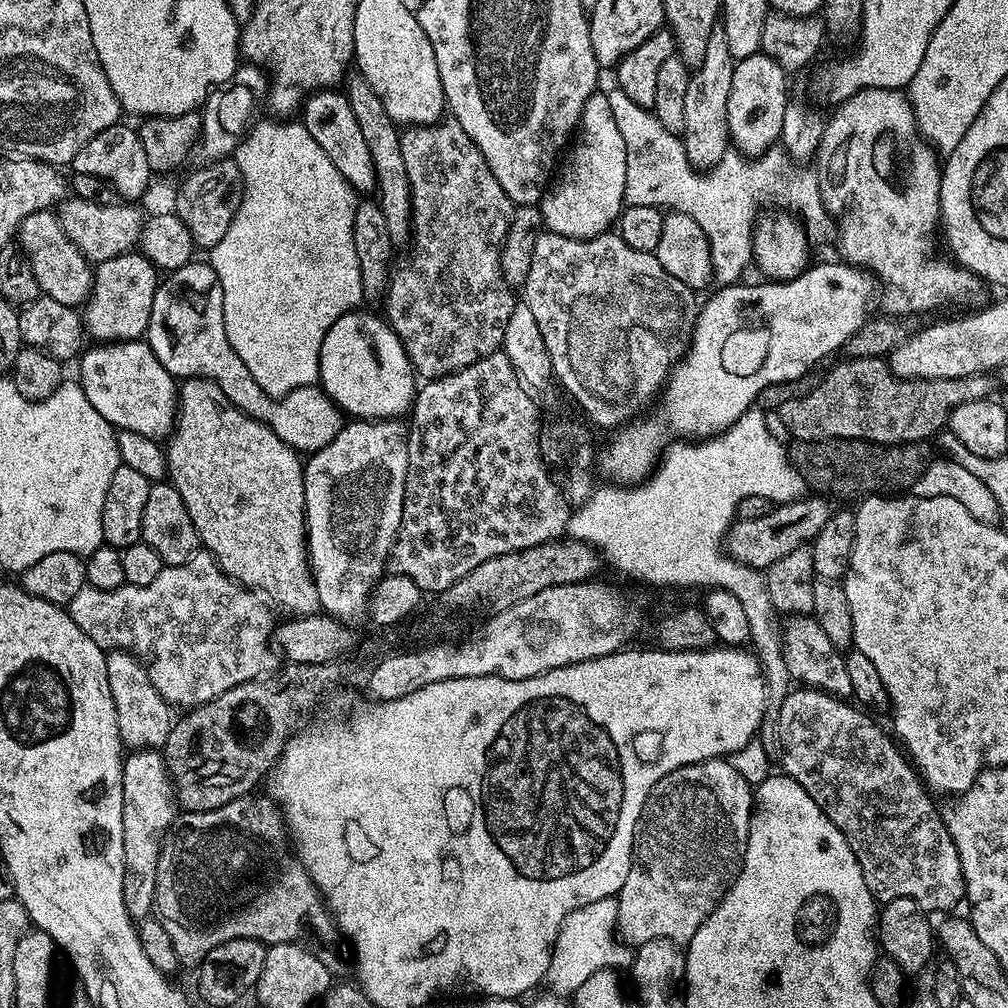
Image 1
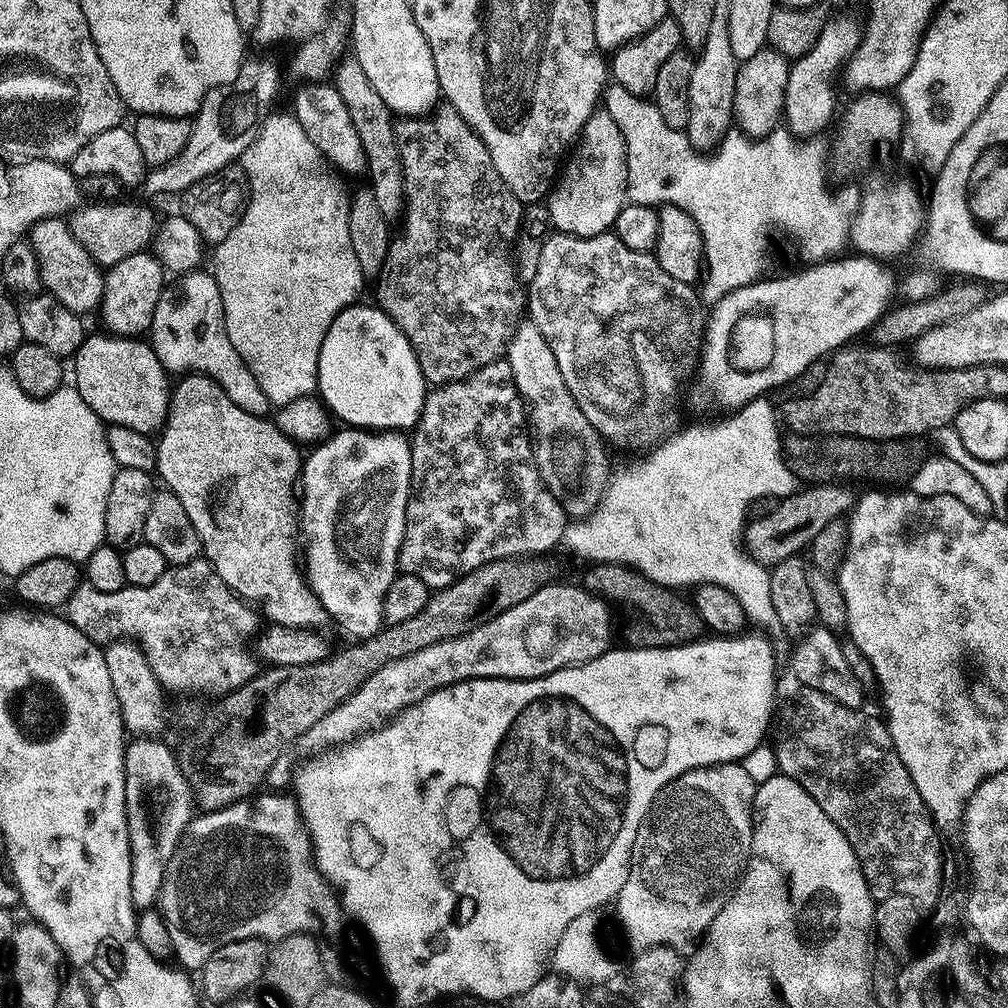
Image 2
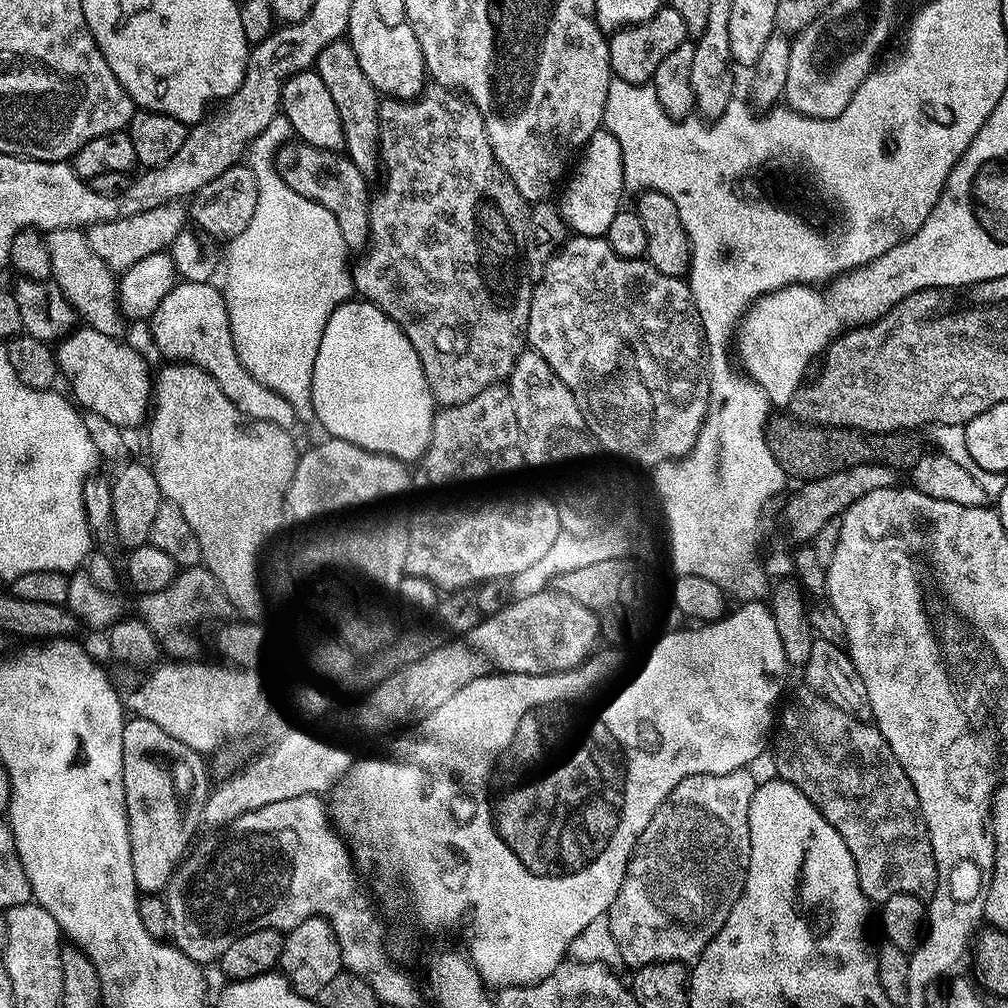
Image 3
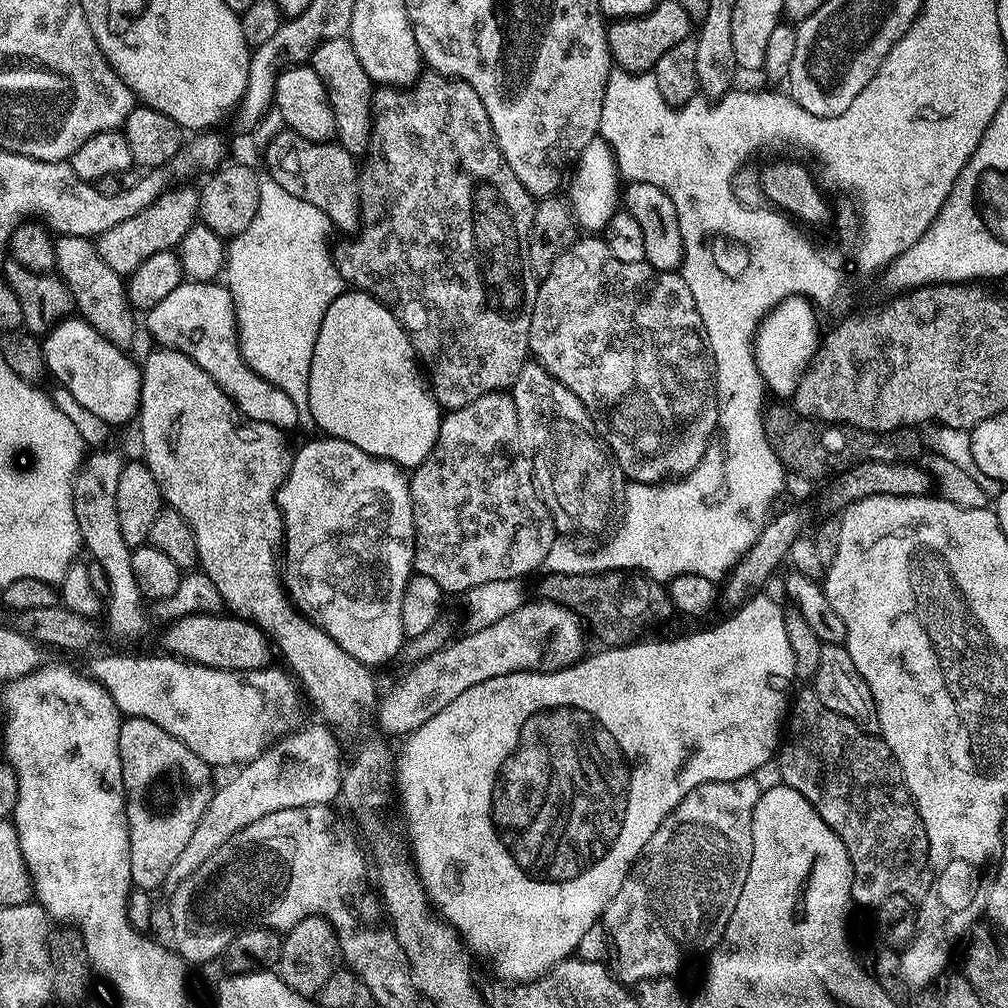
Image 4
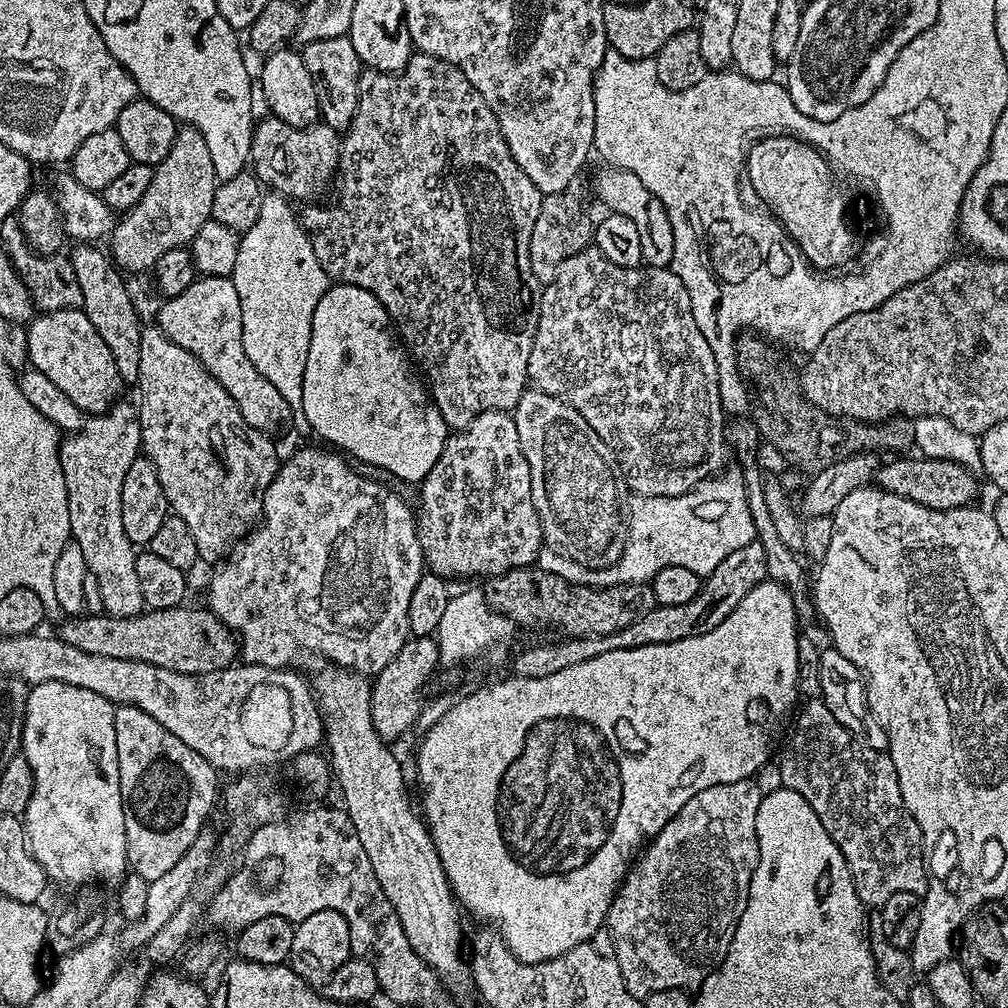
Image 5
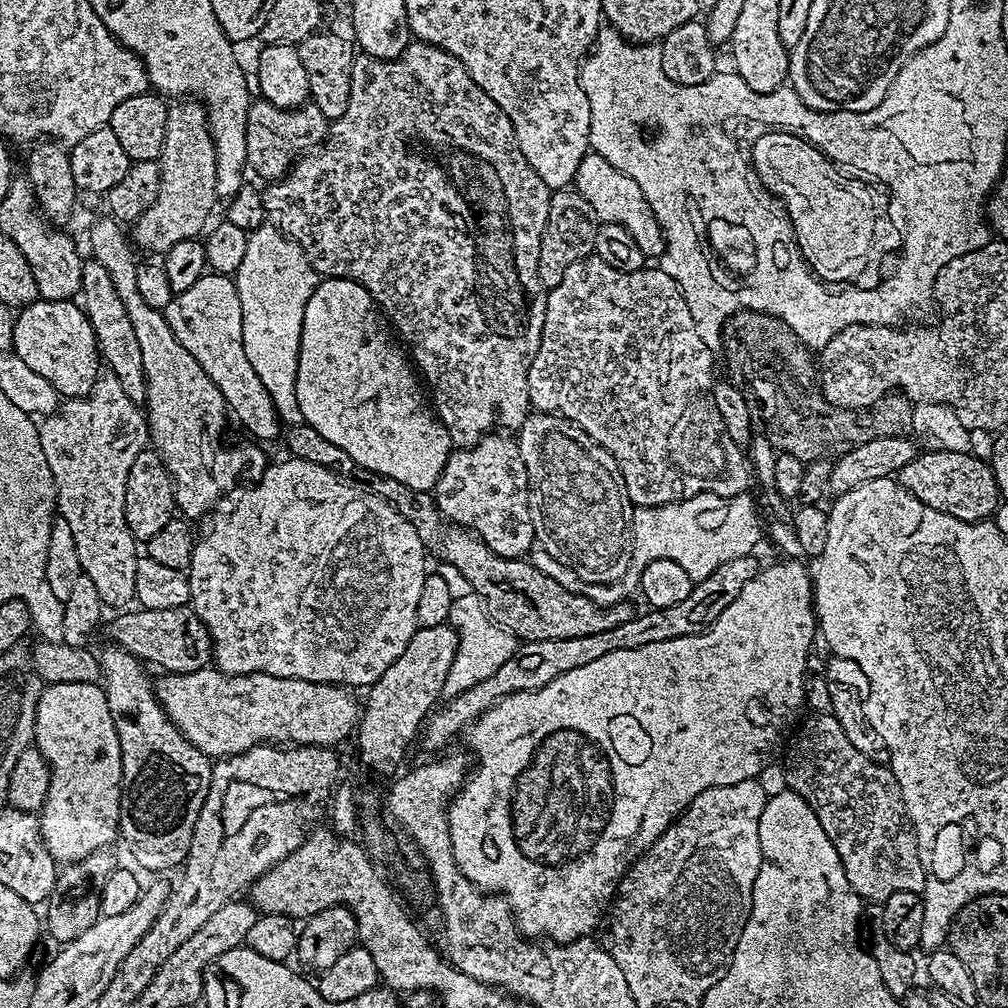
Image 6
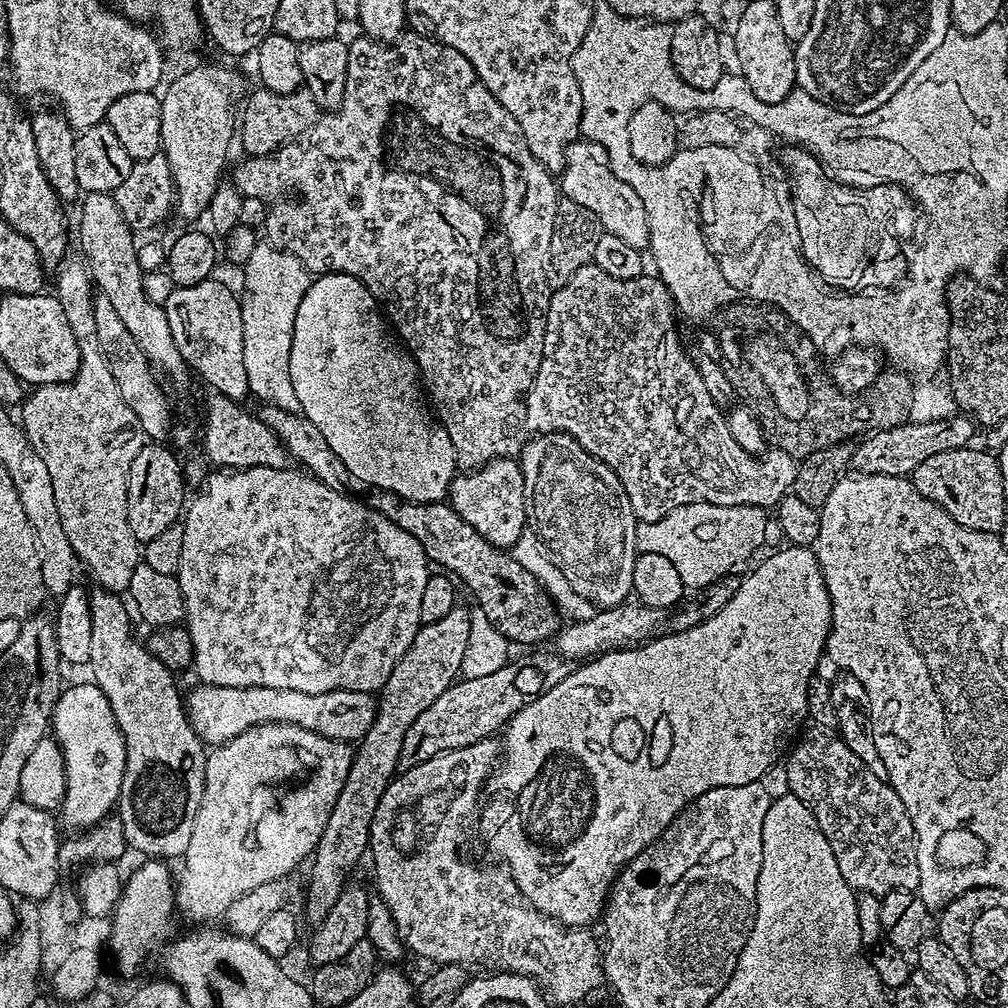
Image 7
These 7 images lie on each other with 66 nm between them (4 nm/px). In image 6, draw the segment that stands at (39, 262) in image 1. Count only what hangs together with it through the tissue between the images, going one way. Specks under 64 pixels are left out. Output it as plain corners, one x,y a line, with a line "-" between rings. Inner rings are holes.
89,259
85,263
80,291
84,313
88,315
90,326
96,335
96,347
107,371
114,378
118,378
126,398
130,398
135,404
143,405
148,384
144,381
142,370
142,350
138,346
138,338
134,338
134,326
130,326
130,318
126,314
122,298
118,298
118,292
114,290
114,282
97,260

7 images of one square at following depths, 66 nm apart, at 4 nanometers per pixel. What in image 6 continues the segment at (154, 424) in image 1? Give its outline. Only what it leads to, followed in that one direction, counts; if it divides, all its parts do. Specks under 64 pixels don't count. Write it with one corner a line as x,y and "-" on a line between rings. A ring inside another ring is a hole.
36,300
15,313
12,352
32,371
40,374
64,398
79,398
92,391
97,376
102,372
102,357
96,347
96,335
83,307
72,300

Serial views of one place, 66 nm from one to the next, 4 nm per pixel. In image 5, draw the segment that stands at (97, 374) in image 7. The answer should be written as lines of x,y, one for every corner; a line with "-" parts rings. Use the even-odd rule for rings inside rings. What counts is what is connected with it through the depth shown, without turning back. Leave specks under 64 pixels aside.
123,402
113,404
103,414
85,419
83,428
71,433
60,446
60,465
66,478
66,494
70,506
71,539
82,550
87,575
98,578
98,604
104,607
101,609
107,615
116,618
130,618
145,611
142,585
138,582
136,569
137,549
130,542
130,538
126,538
126,529
122,527
122,478
126,478
130,462
134,462
141,452
137,409

